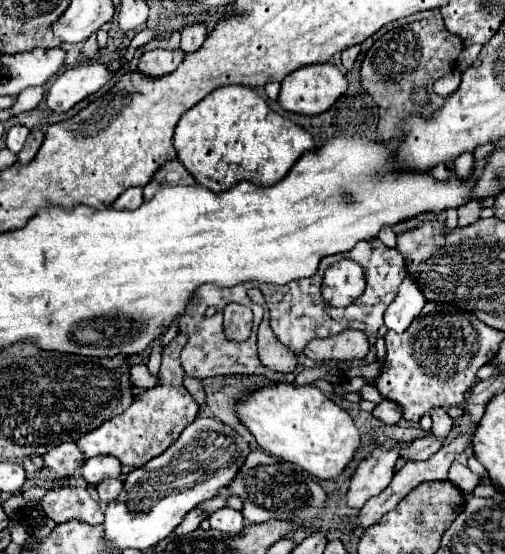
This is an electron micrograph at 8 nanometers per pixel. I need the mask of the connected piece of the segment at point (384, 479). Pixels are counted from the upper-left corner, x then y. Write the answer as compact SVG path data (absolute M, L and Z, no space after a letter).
M375 448L371 458L363 460L353 478L347 492L347 506L349 508L361 508L369 498L377 496L381 490L385 490L393 478L395 464L397 464L399 448L395 450L383 450Z

